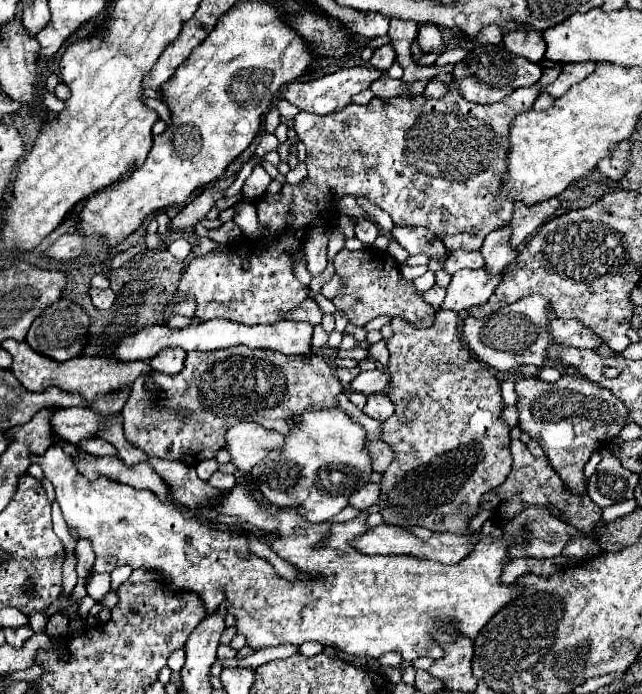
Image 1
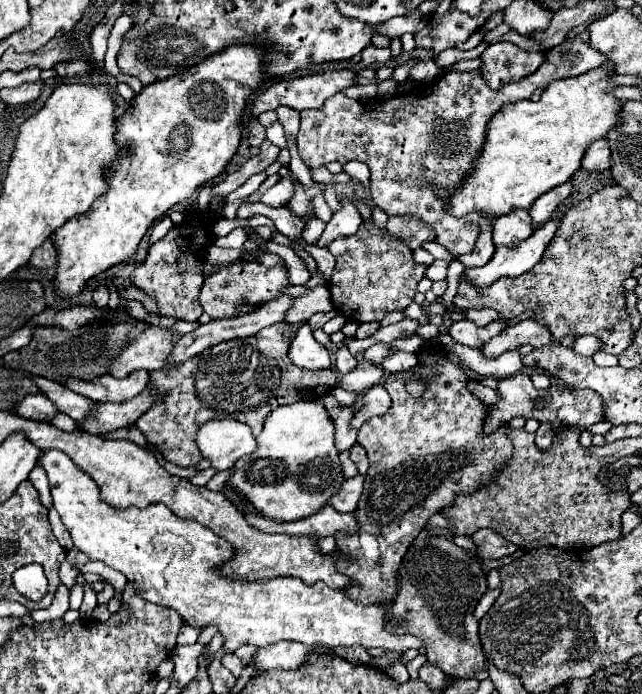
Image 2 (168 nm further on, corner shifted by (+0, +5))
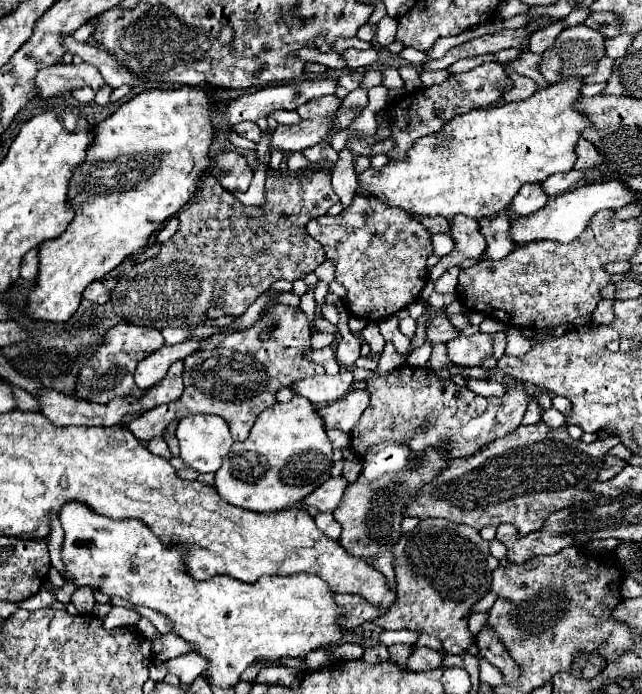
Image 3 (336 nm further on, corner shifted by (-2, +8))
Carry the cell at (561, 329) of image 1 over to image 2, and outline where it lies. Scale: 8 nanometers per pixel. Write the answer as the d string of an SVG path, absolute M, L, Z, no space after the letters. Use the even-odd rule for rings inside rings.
M527 319L527 321L521 321L521 323L513 325L513 327L509 327L499 337L491 339L481 351L483 351L485 357L497 357L503 351L517 349L517 347L521 347L525 343L529 343L533 347L541 347L541 345L547 345L551 341L553 341L553 335L545 327L543 321L539 321L539 319Z

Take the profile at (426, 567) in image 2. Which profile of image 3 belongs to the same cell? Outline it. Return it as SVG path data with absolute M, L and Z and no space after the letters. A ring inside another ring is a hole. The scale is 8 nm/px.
M425 518L413 532L399 538L393 546L393 556L397 602L387 614L373 622L383 630L417 630L421 634L435 634L443 642L447 654L465 652L465 648L475 642L467 630L465 614L487 594L491 572L499 566L499 560L489 552L489 542L479 536L479 530L467 524Z

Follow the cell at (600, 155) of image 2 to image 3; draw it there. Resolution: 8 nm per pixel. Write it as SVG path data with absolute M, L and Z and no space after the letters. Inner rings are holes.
M583 138L579 140L579 144L575 144L575 154L577 154L575 170L587 170L587 168L599 166L603 162L597 148L593 144L589 144L587 140L583 140Z

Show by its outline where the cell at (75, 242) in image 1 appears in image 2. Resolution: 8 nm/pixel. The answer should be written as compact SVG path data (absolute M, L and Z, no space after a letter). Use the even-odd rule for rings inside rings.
M49 237L39 249L33 251L29 265L39 267L39 269L45 269L45 267L53 267L55 263L57 263L57 249L55 249L53 239Z

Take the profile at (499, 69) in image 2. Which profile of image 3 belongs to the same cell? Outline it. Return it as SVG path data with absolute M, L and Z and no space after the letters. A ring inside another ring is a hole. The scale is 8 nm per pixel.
M523 52L519 60L511 62L511 68L513 68L515 72L519 72L519 74L523 74L523 76L531 78L531 80L537 84L537 88L541 90L541 88L547 88L547 86L549 86L549 82L547 82L547 80L541 76L541 72L539 72L539 60L541 60L541 56L539 56L539 54Z

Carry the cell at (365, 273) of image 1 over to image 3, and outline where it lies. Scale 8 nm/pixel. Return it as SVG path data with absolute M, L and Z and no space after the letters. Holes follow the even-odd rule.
M355 196L341 214L309 220L307 234L323 244L335 264L335 280L349 292L347 310L363 320L377 322L405 308L429 280L425 262L433 252L431 232L407 212L387 208L379 200Z

